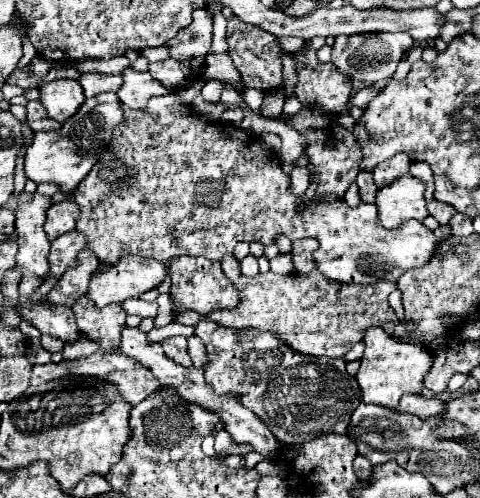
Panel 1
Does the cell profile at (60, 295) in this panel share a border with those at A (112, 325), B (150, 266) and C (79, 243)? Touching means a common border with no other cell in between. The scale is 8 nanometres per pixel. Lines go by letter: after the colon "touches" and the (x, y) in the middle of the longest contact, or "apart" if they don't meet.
A: touches (76, 299)
B: touches (87, 282)
C: touches (71, 266)

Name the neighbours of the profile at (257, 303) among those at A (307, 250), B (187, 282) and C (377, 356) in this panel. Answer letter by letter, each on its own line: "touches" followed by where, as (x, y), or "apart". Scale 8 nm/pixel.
A: touches (304, 273)
B: touches (233, 285)
C: touches (380, 328)

